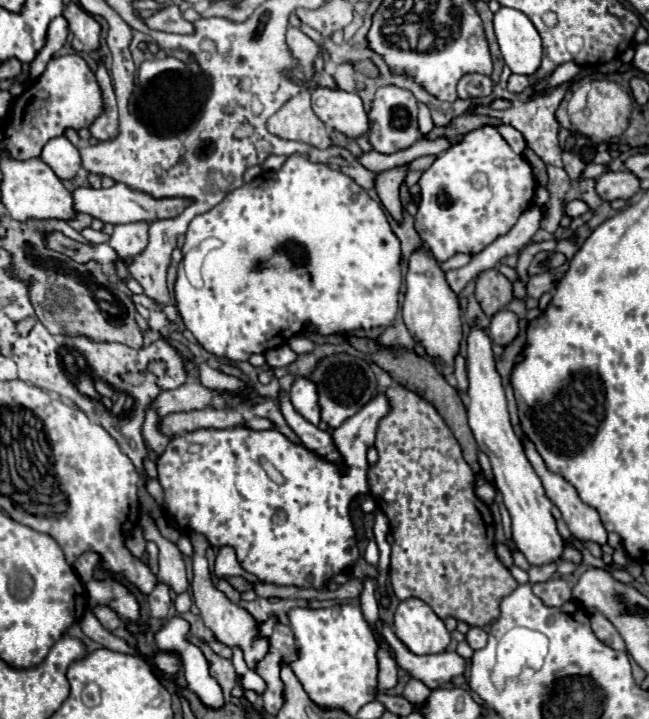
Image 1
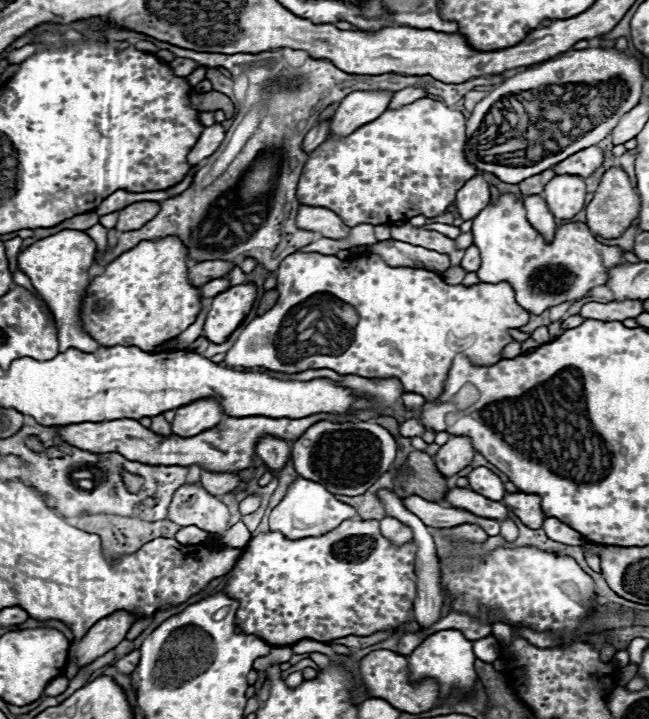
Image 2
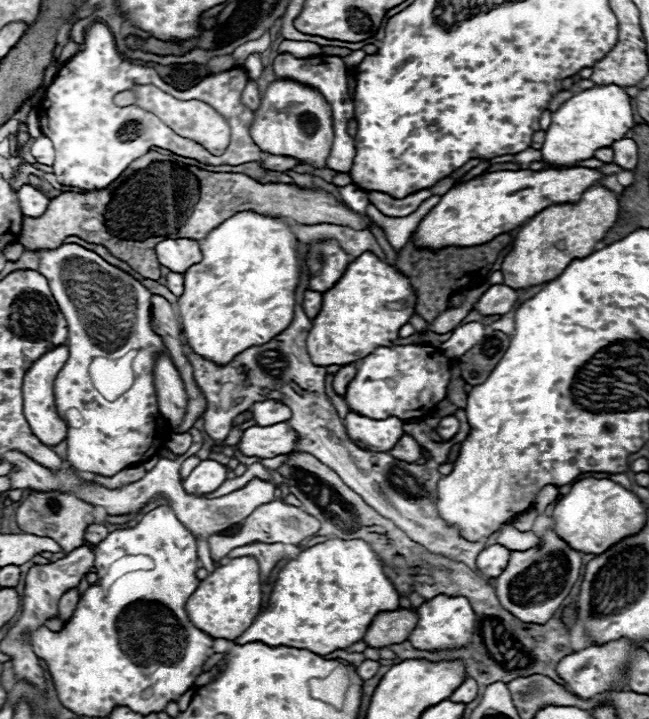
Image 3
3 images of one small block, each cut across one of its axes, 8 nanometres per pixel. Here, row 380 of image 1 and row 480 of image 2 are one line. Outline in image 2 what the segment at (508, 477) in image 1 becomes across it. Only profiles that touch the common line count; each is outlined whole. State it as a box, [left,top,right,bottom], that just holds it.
[468,466,506,502]

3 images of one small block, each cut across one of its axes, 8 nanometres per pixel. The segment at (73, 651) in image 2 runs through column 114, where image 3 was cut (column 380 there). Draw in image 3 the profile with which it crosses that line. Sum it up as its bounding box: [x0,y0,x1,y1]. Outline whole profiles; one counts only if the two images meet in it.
[364,608,416,648]

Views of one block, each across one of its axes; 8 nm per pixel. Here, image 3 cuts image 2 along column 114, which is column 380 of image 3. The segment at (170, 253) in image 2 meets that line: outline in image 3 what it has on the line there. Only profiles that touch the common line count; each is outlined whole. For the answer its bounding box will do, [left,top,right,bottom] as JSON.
[306,252,416,366]

